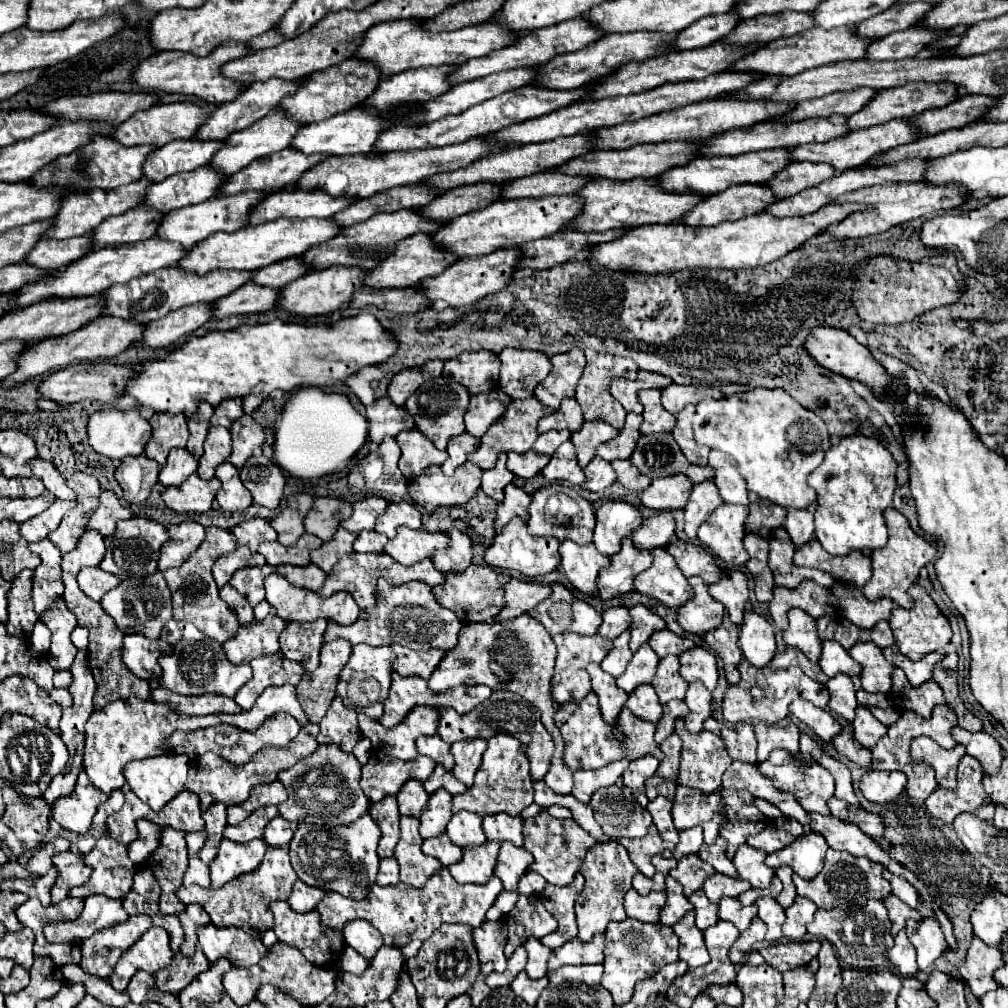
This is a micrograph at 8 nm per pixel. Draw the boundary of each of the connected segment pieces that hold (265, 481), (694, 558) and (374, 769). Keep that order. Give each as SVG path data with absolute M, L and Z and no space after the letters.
M264 454L252 456L240 470L240 478L242 484L250 490L256 504L268 510L278 508L284 496L286 476L270 458L266 458Z
M674 538L674 542L666 546L666 552L676 560L684 576L700 576L706 584L714 584L720 580L722 570L718 568L714 556L706 548Z
M372 750L370 760L366 766L362 766L362 792L370 802L380 802L388 794L398 794L398 790L404 786L404 782L416 778L424 782L432 770L434 762L426 756L418 756L410 762L380 754L378 750Z

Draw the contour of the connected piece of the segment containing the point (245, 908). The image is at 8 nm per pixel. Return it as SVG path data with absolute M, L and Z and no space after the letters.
M268 848L258 870L252 870L250 874L242 874L242 878L234 878L234 882L226 882L226 886L222 886L218 890L202 890L200 886L190 886L190 888L182 886L178 890L178 898L184 904L200 902L204 906L204 910L208 912L212 924L218 928L236 926L254 936L262 936L274 924L272 914L270 914L270 902L288 900L296 878L298 876L288 860L288 850L286 848Z

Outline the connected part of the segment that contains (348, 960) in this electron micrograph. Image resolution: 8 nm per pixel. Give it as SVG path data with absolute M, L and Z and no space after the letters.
M346 946L344 954L340 956L340 968L342 968L342 972L362 974L362 970L366 970L368 966L370 966L370 962L366 962L366 958L362 958L354 948Z

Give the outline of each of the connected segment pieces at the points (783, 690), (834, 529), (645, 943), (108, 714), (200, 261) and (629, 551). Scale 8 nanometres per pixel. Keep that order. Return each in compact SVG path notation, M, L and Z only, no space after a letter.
M742 660L740 662L740 672L742 672L742 680L736 686L730 686L724 702L722 702L722 712L724 712L724 720L730 724L738 724L738 722L766 722L766 724L776 724L780 720L784 720L788 716L788 702L804 698L810 700L812 704L816 704L818 708L828 710L828 690L826 686L814 682L812 678L804 676L800 668L786 668L786 670L774 670L774 668L754 668L750 666L750 662Z
M862 434L844 436L826 452L824 462L810 474L808 484L818 494L816 538L830 554L844 556L850 550L870 554L886 546L886 524L882 512L892 504L896 490L896 462L878 438Z
M632 918L628 920L628 926L622 922L610 922L610 926L606 928L606 960L602 986L612 994L614 1004L618 1006L632 998L638 980L646 980L650 978L650 974L656 974L664 964L678 960L678 938L670 926L644 924Z
M134 696L110 702L106 708L94 712L86 722L84 772L96 788L110 794L114 788L120 788L120 770L128 762L170 752L170 734L176 730L188 730L188 718L178 716L164 704Z
M280 218L274 222L266 222L262 226L248 226L242 230L236 230L232 234L228 232L214 232L210 238L204 238L196 246L192 246L182 260L178 260L178 268L190 274L206 276L214 270L258 270L260 266L274 264L278 260L286 260L290 256L300 256L308 248L318 246L326 242L328 238L334 238L338 234L340 226L328 220L318 218Z
M624 538L622 550L610 560L610 566L598 574L598 596L602 600L610 600L634 590L634 578L650 566L652 556L648 550L638 550L632 546L630 538Z

